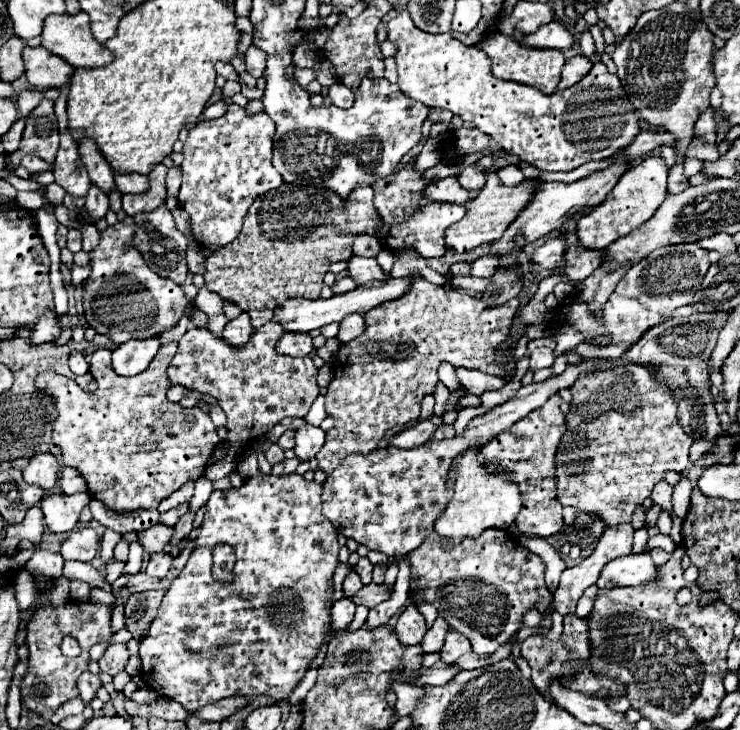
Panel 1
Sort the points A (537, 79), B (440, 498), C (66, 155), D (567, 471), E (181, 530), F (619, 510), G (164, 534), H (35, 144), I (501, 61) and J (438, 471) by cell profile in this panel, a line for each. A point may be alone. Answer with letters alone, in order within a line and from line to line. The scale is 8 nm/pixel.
A I
B J
C
D F
E
G
H

